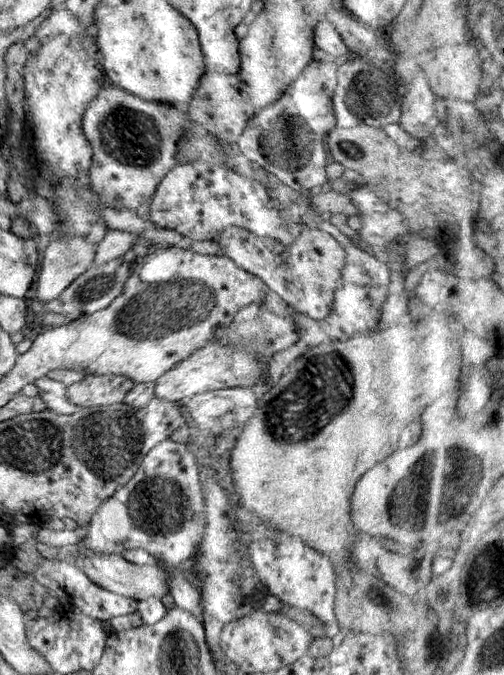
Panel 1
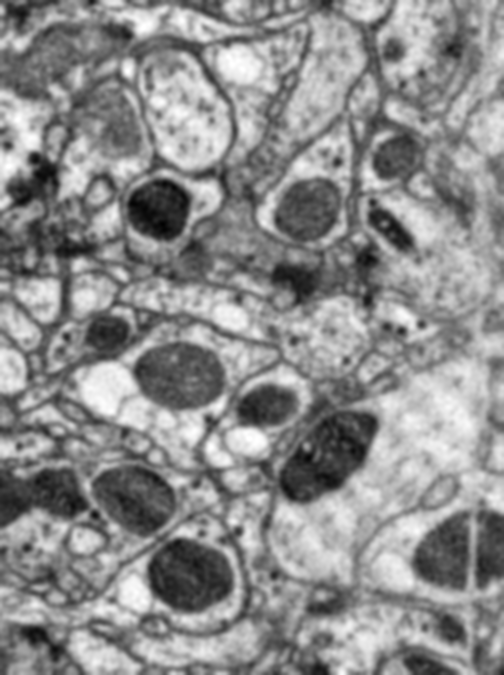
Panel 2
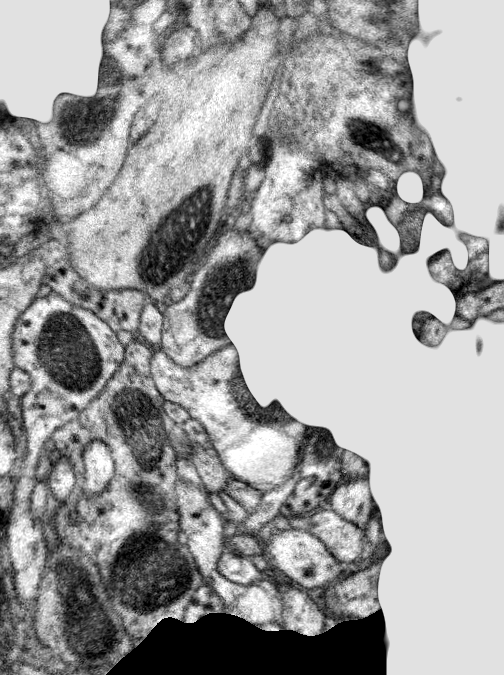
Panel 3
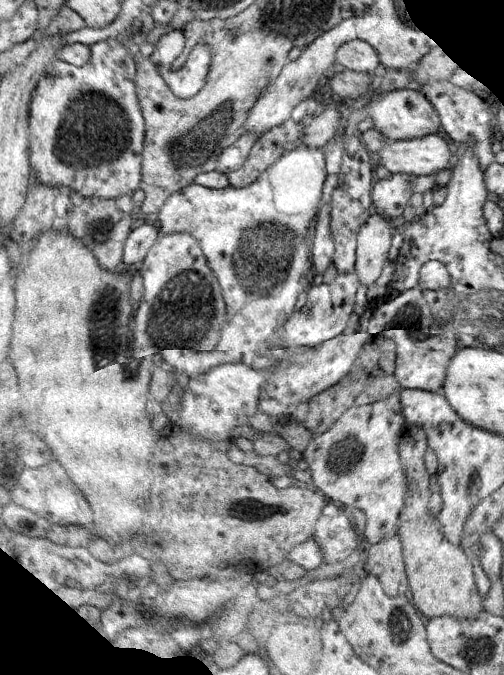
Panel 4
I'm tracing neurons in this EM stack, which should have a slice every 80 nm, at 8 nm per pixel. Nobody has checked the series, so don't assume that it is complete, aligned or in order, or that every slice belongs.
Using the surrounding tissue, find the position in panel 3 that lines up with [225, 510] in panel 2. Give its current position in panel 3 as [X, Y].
[125, 335]

